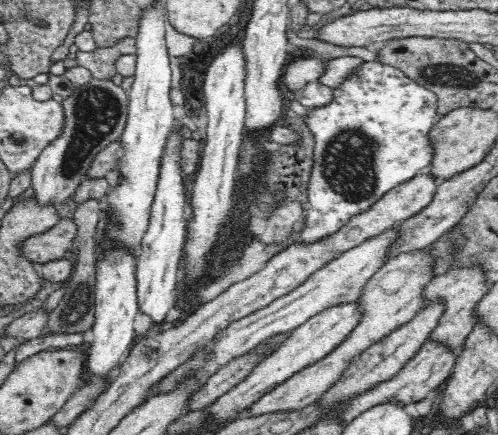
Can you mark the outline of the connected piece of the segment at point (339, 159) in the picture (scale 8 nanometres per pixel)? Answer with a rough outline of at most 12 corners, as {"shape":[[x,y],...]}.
{"shape":[[362,61],[314,135],[300,245],[435,157],[438,95]]}

